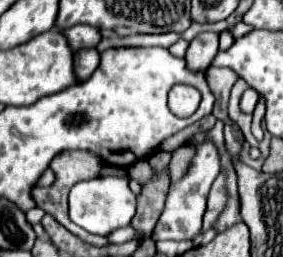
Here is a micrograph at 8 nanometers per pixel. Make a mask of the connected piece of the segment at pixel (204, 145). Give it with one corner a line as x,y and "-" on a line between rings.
204,139
202,143
196,145
196,153
194,153
192,163
188,165
188,171
184,173
184,177
170,185
170,191
166,197
166,207
152,233
154,241
158,241
158,239
184,241
184,239
194,239
200,233
202,215
206,211
206,197
208,197
210,185
218,173
220,173
220,153
210,139

